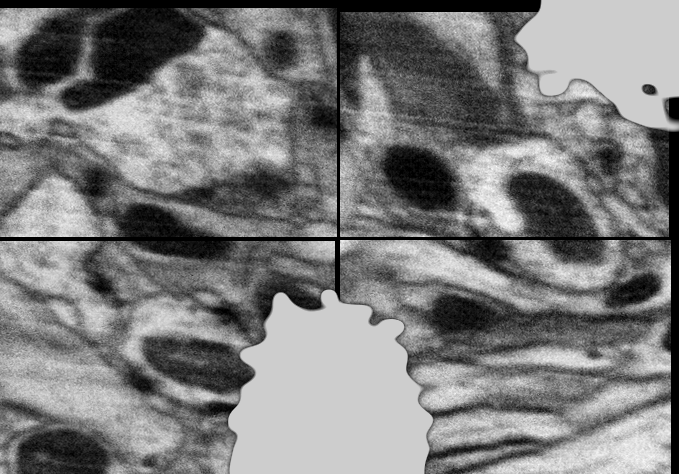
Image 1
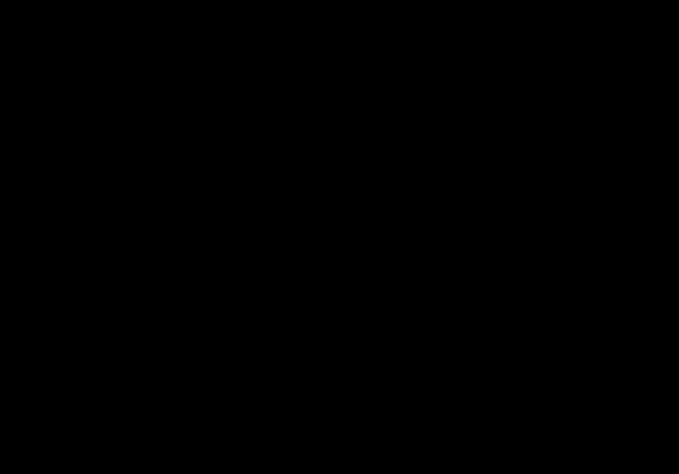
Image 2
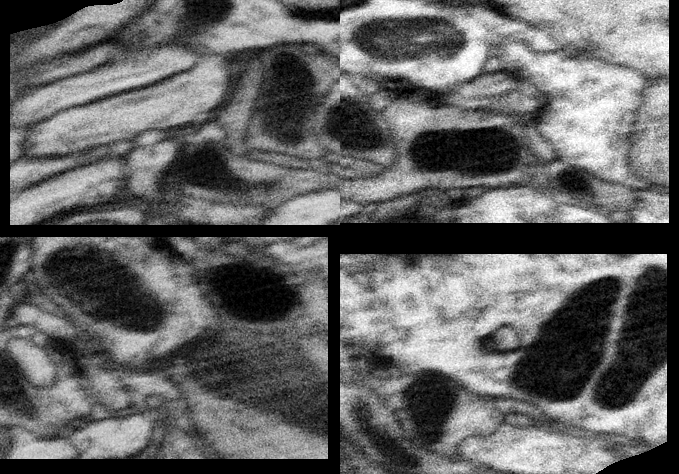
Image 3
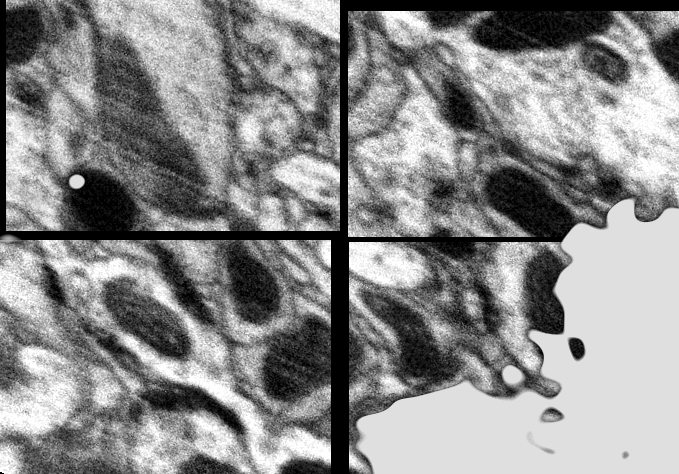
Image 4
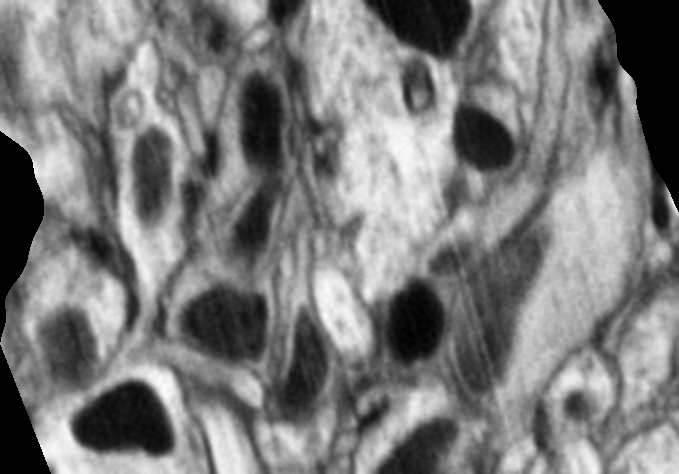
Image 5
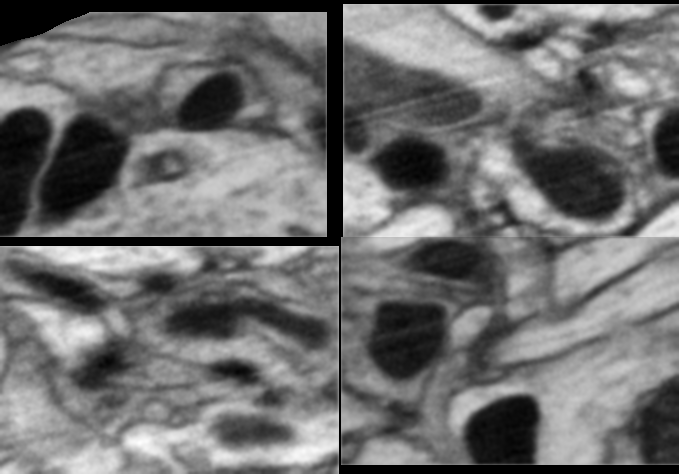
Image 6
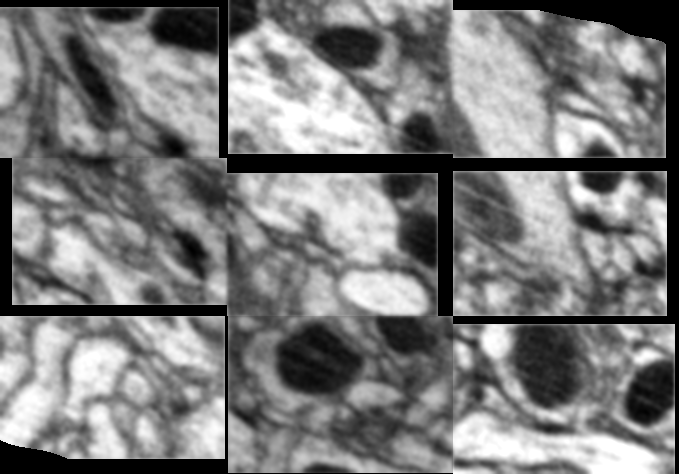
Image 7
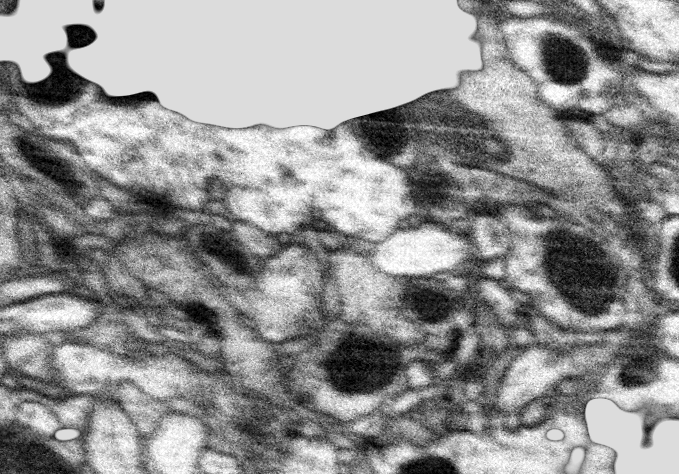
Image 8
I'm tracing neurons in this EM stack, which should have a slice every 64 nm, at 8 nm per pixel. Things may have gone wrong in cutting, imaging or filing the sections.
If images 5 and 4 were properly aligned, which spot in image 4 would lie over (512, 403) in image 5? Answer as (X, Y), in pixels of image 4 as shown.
(226, 186)

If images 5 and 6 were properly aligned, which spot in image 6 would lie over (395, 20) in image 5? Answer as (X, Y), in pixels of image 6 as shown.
(92, 189)

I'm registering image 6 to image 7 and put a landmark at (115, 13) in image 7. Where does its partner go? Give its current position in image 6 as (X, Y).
(11, 220)

